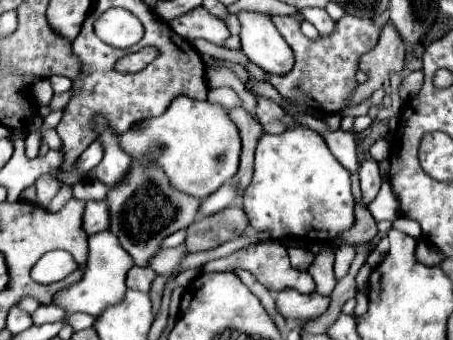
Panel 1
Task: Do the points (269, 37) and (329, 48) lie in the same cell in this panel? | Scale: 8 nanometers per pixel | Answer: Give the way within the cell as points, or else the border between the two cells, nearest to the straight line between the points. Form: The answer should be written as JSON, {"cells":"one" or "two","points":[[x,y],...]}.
{"cells":"two","points":[[266,73],[287,75],[295,63],[293,51],[288,43],[284,41],[278,29],[276,29],[271,16]]}

